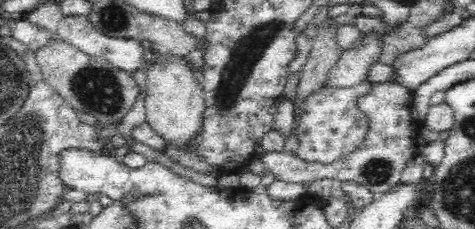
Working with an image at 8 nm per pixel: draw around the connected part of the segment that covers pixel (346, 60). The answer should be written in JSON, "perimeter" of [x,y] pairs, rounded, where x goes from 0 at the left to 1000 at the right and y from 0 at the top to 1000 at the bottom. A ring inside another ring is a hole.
{"perimeter":[[[813,148],[773,153],[758,210],[724,218],[716,258],[686,328],[691,380],[737,380],[771,354],[777,297],[787,279],[787,240],[796,231],[796,170]]]}

